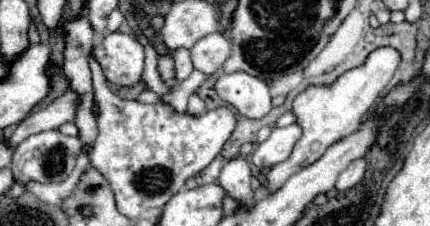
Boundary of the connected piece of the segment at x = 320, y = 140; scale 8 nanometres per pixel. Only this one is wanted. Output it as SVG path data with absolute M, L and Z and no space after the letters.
M381 46L381 48L375 48L365 58L365 62L361 66L347 70L333 84L329 84L329 86L309 86L309 88L305 88L305 92L297 94L295 100L293 100L293 114L297 118L297 124L303 130L303 136L295 144L291 158L269 170L267 190L269 192L279 190L281 184L285 184L285 180L291 174L301 170L303 166L317 162L331 144L335 144L337 140L357 132L363 124L365 114L375 106L383 88L389 84L391 76L395 74L395 70L399 66L399 62L401 62L401 54L395 48Z

